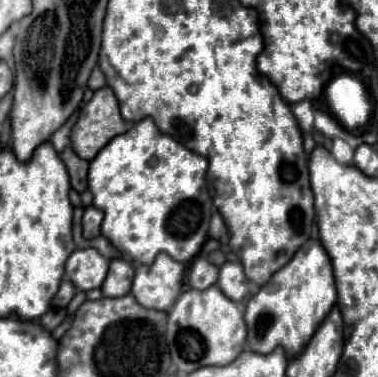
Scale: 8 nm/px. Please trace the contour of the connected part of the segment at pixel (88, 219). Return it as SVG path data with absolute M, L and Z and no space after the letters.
M93 204L85 208L83 212L83 236L85 238L95 238L101 234L101 222L103 222L103 212L97 210Z

